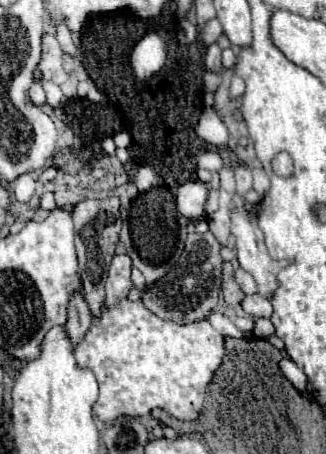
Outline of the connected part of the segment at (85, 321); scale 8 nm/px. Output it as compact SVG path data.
M76 291L70 297L68 305L68 321L66 321L66 333L74 341L74 345L84 337L86 329L90 327L90 309L84 299L84 291Z

